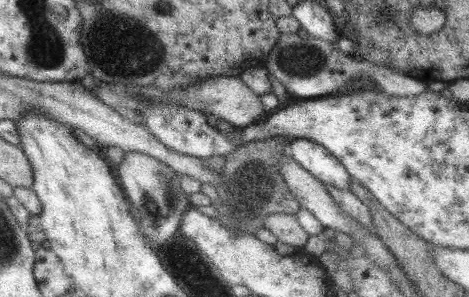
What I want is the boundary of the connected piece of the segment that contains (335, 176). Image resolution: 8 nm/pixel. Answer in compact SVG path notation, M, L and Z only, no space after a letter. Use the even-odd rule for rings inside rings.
M294 138L289 148L289 156L324 186L349 191L348 181L352 177L322 144L314 144L306 138Z

